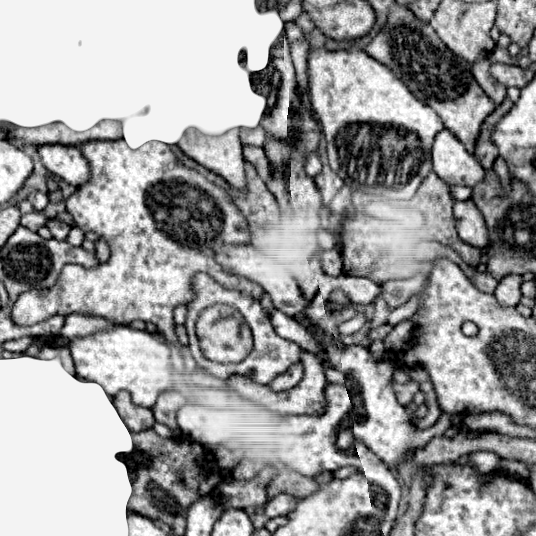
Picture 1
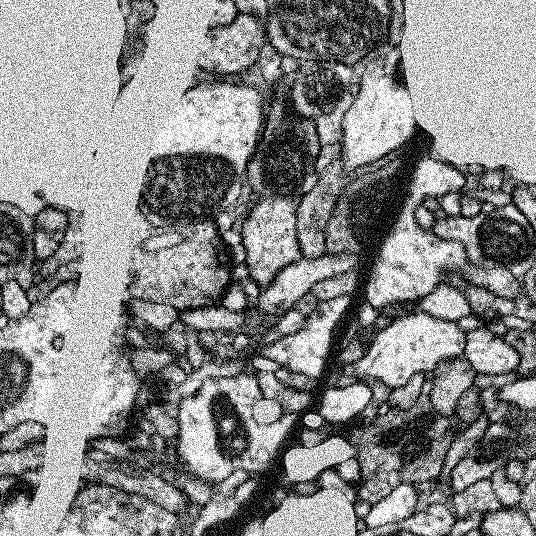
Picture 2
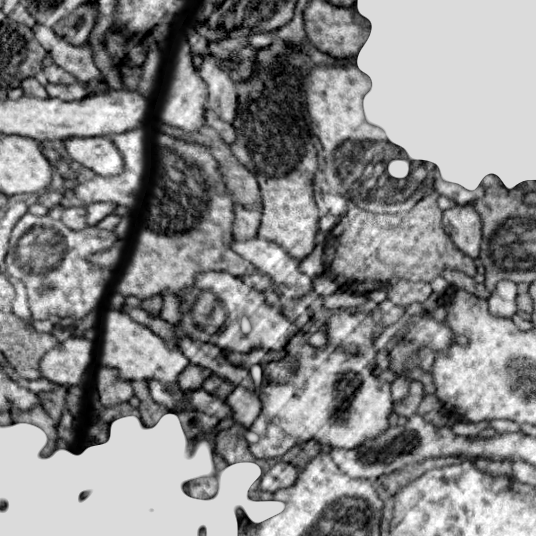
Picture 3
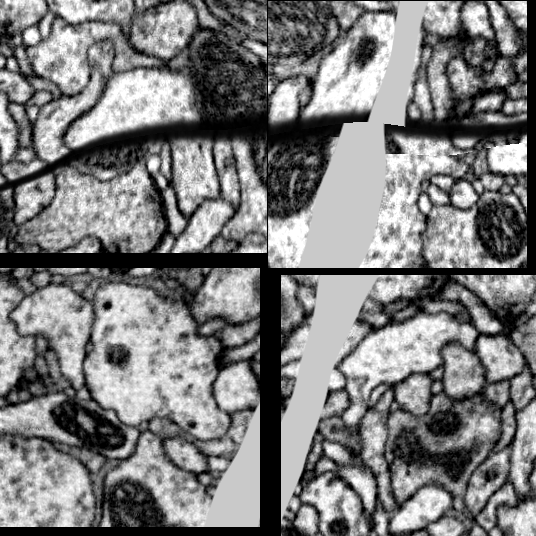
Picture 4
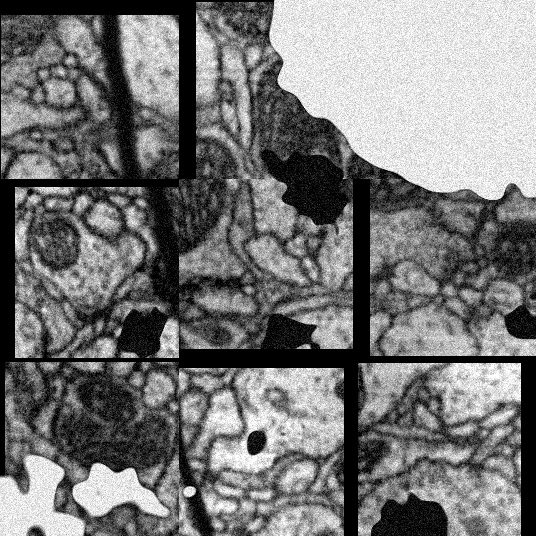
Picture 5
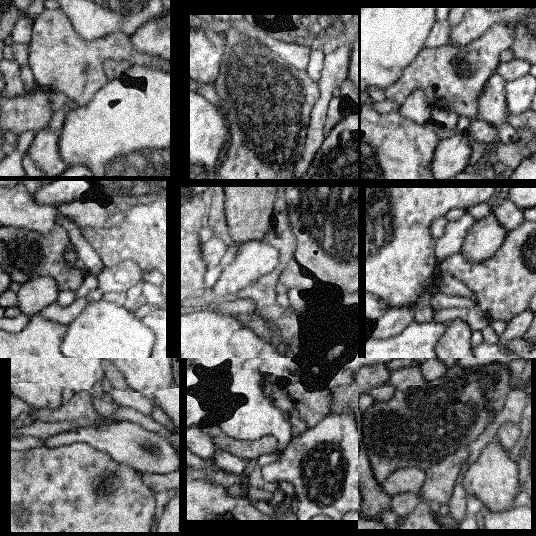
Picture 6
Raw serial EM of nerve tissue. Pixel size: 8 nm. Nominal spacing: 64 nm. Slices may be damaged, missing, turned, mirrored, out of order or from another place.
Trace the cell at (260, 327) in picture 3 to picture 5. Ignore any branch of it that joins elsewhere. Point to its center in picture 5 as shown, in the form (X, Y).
(218, 300)

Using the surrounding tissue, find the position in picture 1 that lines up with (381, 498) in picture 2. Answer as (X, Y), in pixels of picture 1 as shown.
(151, 521)

